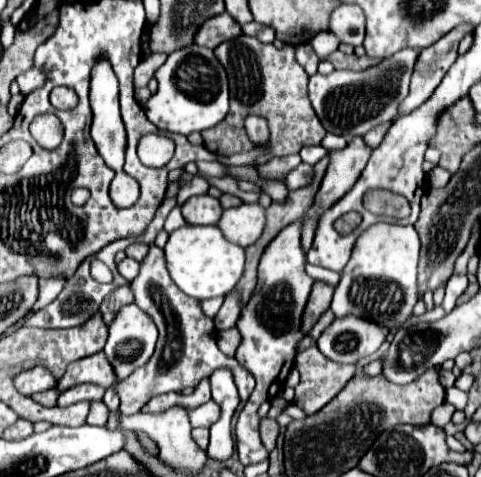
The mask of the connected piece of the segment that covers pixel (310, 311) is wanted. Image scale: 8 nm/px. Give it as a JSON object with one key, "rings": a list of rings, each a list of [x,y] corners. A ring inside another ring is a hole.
{"rings":[[[322,281],[314,283],[310,299],[308,299],[308,305],[306,305],[306,311],[304,311],[304,319],[302,319],[302,331],[304,333],[308,333],[312,329],[312,325],[320,319],[320,315],[330,307],[332,295],[334,295],[334,287],[332,285],[322,283]]]}

